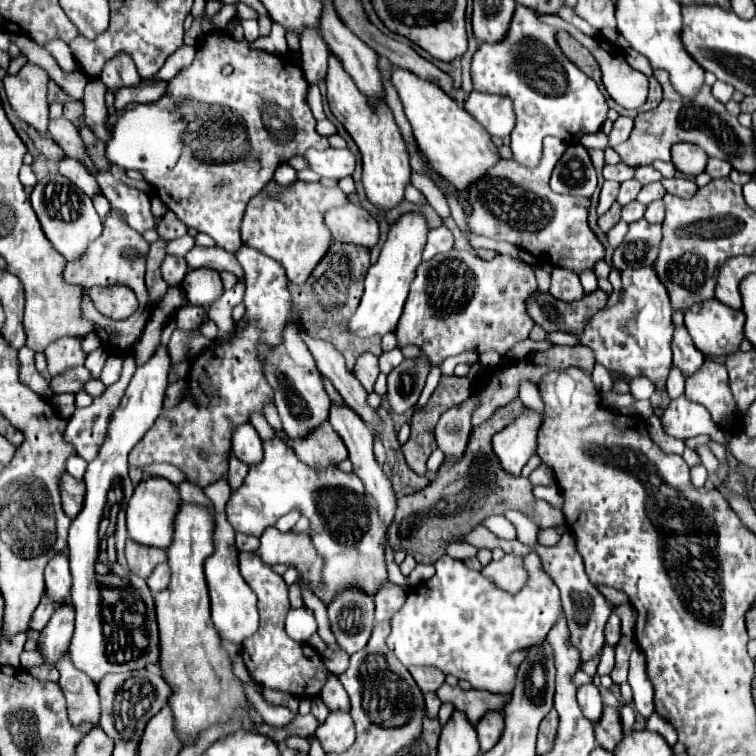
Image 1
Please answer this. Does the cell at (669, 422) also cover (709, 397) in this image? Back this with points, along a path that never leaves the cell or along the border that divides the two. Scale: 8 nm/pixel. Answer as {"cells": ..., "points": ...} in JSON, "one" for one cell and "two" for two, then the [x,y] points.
{"cells":"two","points":[[685,395],[692,403],[703,405],[708,410],[708,413],[710,413],[712,421],[723,431],[723,434],[731,436]]}

